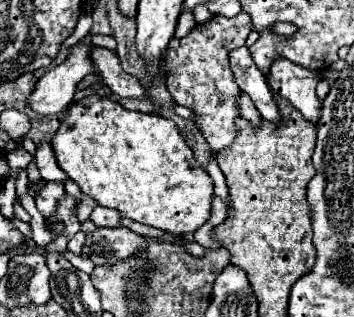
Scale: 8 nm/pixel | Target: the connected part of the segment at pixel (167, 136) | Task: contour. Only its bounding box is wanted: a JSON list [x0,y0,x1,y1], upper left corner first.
[52,93,214,235]

